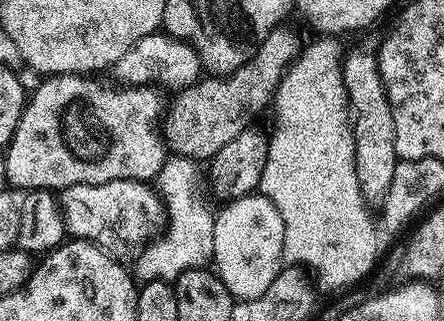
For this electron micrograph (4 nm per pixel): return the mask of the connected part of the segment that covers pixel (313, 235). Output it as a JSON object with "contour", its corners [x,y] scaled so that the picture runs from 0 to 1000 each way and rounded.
{"contour":[[[714,115],[707,134],[689,131],[678,150],[676,171],[653,196],[651,212],[642,218],[642,234],[624,265],[624,283],[615,293],[610,318],[610,349],[615,346],[615,411],[604,411],[601,436],[606,461],[601,464],[601,514],[592,514],[592,551],[588,555],[586,604],[606,617],[628,651],[628,676],[637,676],[637,810],[644,822],[658,826],[669,838],[698,844],[714,866],[712,903],[759,907],[766,894],[786,894],[793,882],[804,882],[840,829],[849,819],[849,720],[851,698],[845,692],[845,670],[827,629],[822,604],[813,595],[809,551],[800,539],[800,452],[795,449],[795,402],[786,393],[786,305],[777,290],[777,255],[768,240],[768,199],[773,178],[770,125],[759,115]]]}

